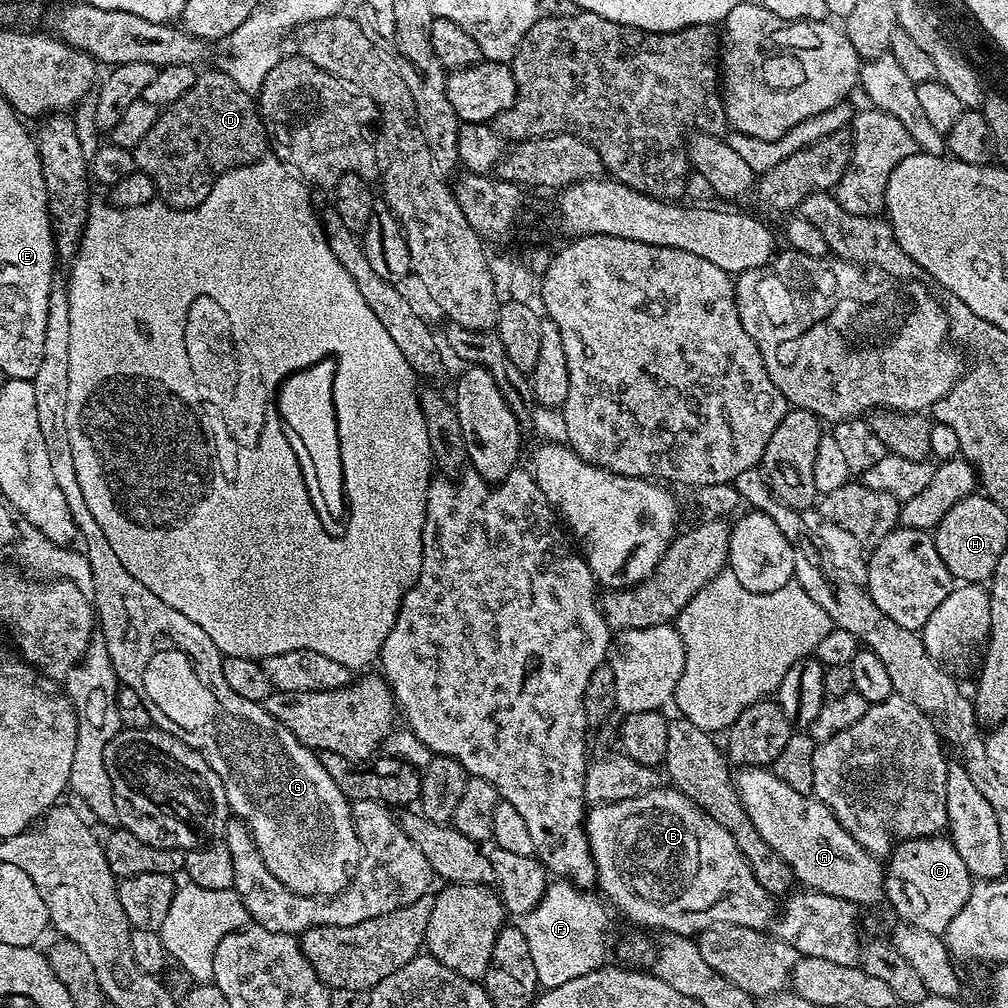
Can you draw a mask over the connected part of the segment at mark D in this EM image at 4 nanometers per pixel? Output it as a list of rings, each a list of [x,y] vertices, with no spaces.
[[[210,70],[201,71],[194,86],[190,86],[190,90],[186,90],[178,102],[168,105],[157,115],[150,132],[132,149],[132,156],[136,159],[136,171],[146,174],[150,182],[154,182],[157,197],[169,208],[197,208],[223,172],[261,160],[269,148],[270,141],[260,121],[257,101],[227,74]]]

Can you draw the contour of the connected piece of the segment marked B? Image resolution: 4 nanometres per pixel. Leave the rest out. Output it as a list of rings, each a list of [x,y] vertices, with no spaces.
[[[661,786],[638,798],[595,805],[587,813],[586,827],[599,887],[604,887],[609,898],[630,919],[646,928],[661,928],[664,934],[692,938],[715,924],[764,930],[777,915],[777,901],[772,893],[762,890],[762,882],[754,878],[754,870],[750,870],[730,830],[714,822],[706,810],[699,808],[689,796],[677,792],[675,787]]]

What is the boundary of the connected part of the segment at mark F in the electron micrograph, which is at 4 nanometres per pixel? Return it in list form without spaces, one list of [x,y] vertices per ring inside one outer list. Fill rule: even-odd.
[[[555,879],[549,883],[535,910],[523,919],[522,927],[534,961],[536,980],[543,989],[557,988],[605,965],[608,912],[592,894],[569,880]]]

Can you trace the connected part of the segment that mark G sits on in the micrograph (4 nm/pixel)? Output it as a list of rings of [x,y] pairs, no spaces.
[[[53,287],[48,295],[48,308],[45,310],[45,338],[42,342],[42,362],[38,362],[38,374],[34,374],[31,380],[34,386],[34,406],[38,412],[38,430],[42,432],[42,442],[46,446],[46,454],[50,462],[50,470],[54,482],[58,482],[58,490],[62,490],[62,494],[66,498],[66,506],[70,510],[72,520],[76,524],[76,531],[88,543],[86,547],[86,555],[90,566],[92,567],[92,587],[90,589],[90,600],[94,605],[94,616],[98,621],[98,632],[104,641],[106,650],[110,654],[110,662],[116,671],[116,679],[123,687],[139,692],[142,702],[146,706],[146,710],[150,714],[152,724],[169,732],[174,738],[181,740],[186,746],[190,746],[196,752],[202,754],[202,758],[206,758],[206,762],[210,766],[210,770],[214,770],[214,774],[218,774],[218,778],[222,782],[222,786],[226,790],[226,798],[229,811],[245,824],[253,838],[253,842],[260,852],[266,864],[266,868],[286,886],[290,891],[302,895],[304,897],[329,898],[337,897],[352,882],[352,877],[356,872],[356,868],[360,864],[361,848],[358,834],[355,832],[355,824],[352,821],[352,804],[347,796],[338,786],[338,782],[334,782],[334,778],[330,778],[330,774],[326,774],[326,766],[322,766],[319,755],[313,749],[306,747],[302,742],[298,742],[298,738],[294,738],[294,734],[290,734],[290,730],[286,725],[274,719],[263,704],[255,704],[250,702],[250,698],[242,698],[242,694],[234,694],[234,690],[230,690],[230,685],[226,682],[226,678],[222,674],[222,654],[218,650],[218,646],[214,646],[214,642],[210,642],[210,634],[206,634],[206,630],[202,630],[202,626],[190,622],[190,618],[186,618],[186,614],[178,614],[178,610],[174,610],[174,606],[166,606],[166,602],[162,602],[162,598],[154,598],[154,594],[150,594],[150,590],[146,590],[146,586],[142,586],[142,582],[138,582],[138,578],[134,578],[134,574],[130,574],[130,570],[126,570],[126,566],[122,566],[122,562],[118,562],[118,554],[114,554],[114,550],[110,550],[110,546],[106,542],[106,538],[102,534],[102,528],[98,526],[98,522],[94,522],[94,514],[90,514],[90,510],[86,507],[86,498],[82,498],[82,490],[78,490],[78,482],[74,474],[74,460],[70,454],[68,446],[68,437],[64,434],[64,415],[66,414],[66,386],[68,385],[68,355],[70,354],[70,306],[68,305],[68,293],[63,287]]]

